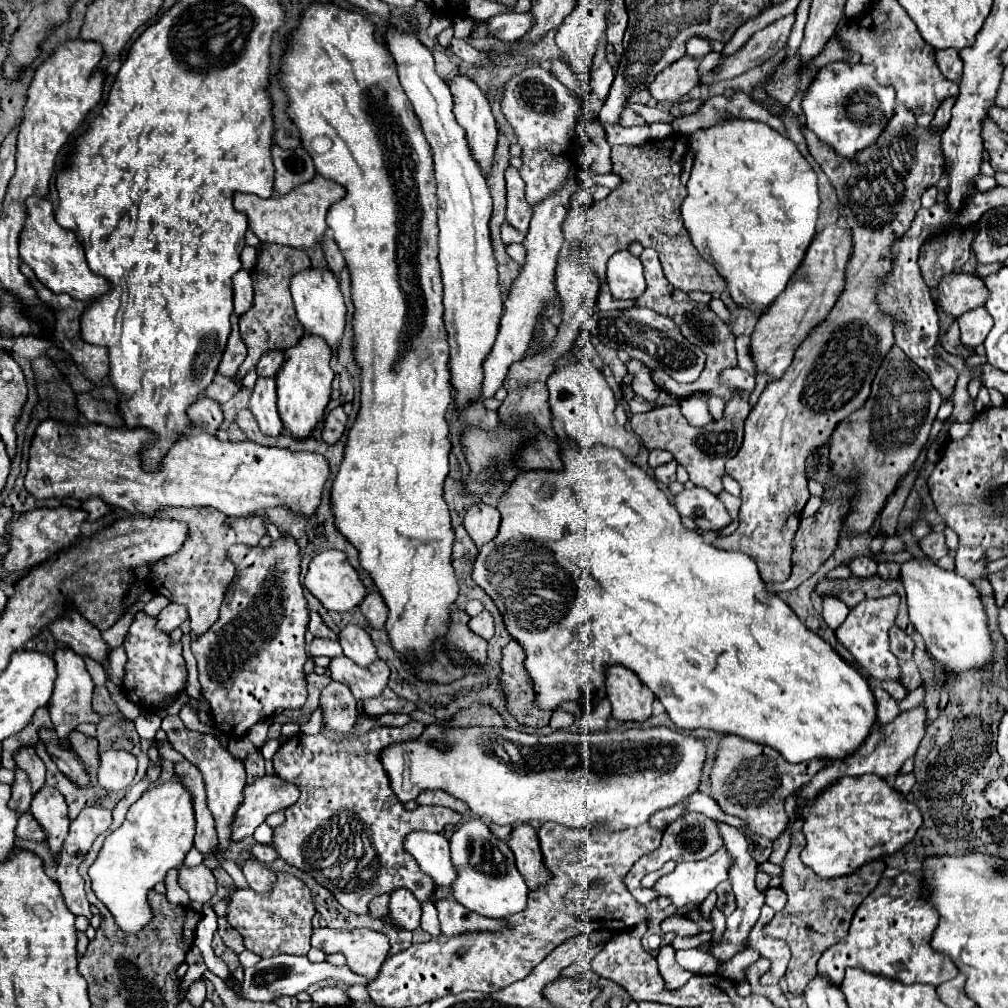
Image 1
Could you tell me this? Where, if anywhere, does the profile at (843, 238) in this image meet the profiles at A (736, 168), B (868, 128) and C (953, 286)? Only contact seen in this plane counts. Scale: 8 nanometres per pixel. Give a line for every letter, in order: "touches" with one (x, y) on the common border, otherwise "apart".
A: touches (793, 276)
B: apart
C: apart

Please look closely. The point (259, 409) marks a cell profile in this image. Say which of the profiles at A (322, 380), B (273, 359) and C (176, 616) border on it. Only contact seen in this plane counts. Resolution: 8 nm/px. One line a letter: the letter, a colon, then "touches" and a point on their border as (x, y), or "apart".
A: touches (277, 406)
B: touches (266, 376)
C: apart

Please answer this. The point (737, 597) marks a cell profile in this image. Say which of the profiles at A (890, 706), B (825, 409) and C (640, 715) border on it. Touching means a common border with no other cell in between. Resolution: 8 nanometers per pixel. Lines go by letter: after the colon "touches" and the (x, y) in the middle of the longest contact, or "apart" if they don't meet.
A: touches (875, 708)
B: touches (746, 556)
C: touches (632, 672)

